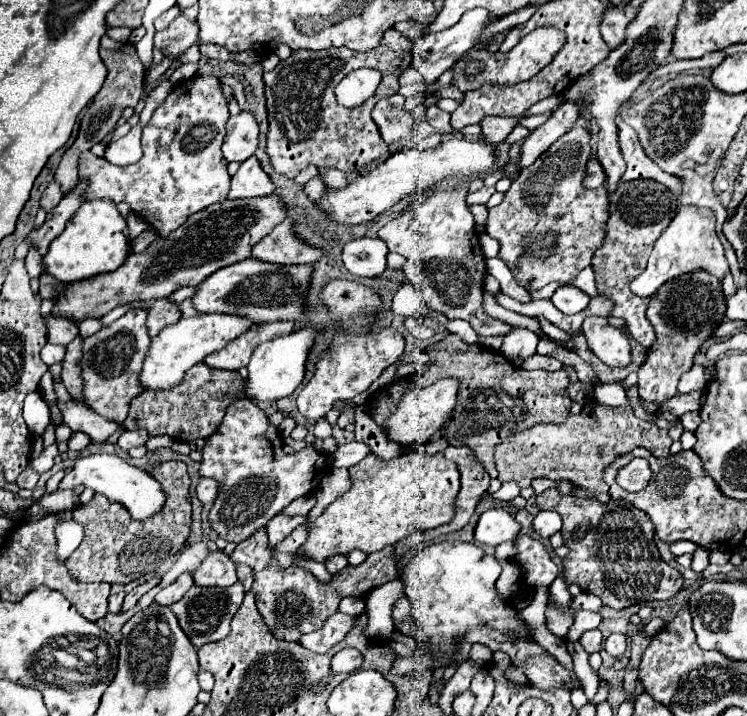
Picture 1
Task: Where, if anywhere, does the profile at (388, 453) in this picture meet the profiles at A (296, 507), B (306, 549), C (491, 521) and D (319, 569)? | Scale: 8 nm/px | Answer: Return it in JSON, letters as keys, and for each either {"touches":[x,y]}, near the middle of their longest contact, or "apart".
{"A":"apart","B":{"touches":[383,460]},"C":"apart","D":"apart"}

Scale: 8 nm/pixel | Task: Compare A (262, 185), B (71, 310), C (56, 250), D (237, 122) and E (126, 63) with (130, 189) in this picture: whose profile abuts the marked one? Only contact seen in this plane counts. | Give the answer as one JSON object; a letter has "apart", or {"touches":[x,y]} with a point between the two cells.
{"A":{"touches":[229,187]},"B":{"touches":[190,215]},"C":{"touches":[101,198]},"D":{"touches":[223,141]},"E":{"touches":[78,163]}}

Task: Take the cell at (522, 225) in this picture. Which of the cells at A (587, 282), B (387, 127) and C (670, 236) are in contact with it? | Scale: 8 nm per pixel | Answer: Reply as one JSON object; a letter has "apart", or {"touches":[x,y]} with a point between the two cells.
{"A":{"touches":[579,273]},"B":"apart","C":"apart"}

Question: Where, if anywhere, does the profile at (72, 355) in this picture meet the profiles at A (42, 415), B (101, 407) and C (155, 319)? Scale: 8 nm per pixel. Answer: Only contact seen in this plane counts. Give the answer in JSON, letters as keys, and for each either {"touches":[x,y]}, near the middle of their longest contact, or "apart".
{"A":"apart","B":{"touches":[81,370]},"C":"apart"}

